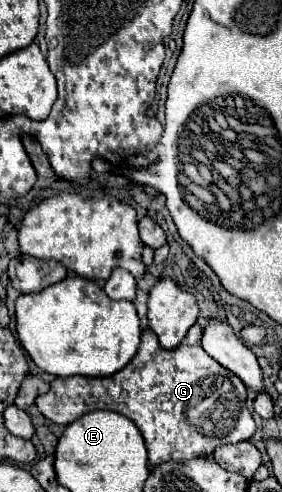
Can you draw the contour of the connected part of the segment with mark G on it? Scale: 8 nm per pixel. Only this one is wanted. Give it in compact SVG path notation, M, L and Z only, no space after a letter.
M194 324L174 352L164 350L158 344L158 336L152 330L144 330L138 352L126 368L108 378L54 378L50 382L50 390L44 396L38 396L36 406L40 414L44 414L48 420L56 424L70 424L92 410L112 410L130 418L138 426L138 430L142 430L142 438L148 448L148 460L154 466L168 460L184 462L200 456L212 456L212 452L222 444L236 444L248 440L256 432L256 424L246 408L244 382L230 370L220 366L214 358L208 358L208 354L200 346L200 338L202 328Z

